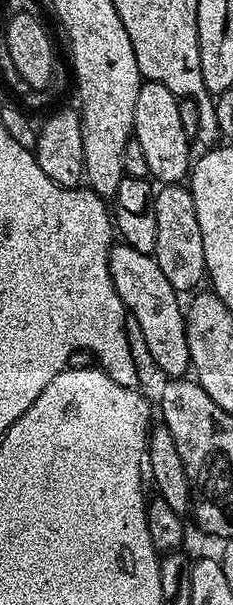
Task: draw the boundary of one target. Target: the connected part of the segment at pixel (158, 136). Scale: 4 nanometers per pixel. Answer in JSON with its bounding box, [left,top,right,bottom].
[134,80,190,185]

